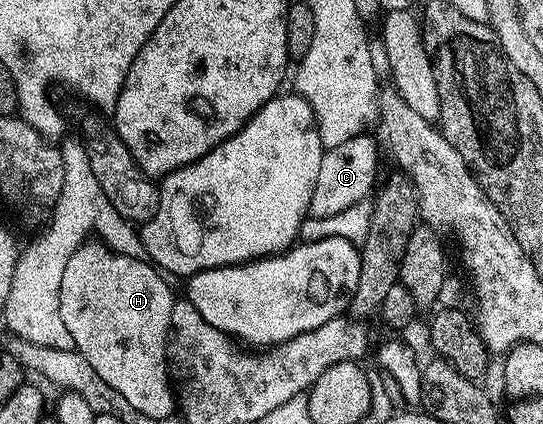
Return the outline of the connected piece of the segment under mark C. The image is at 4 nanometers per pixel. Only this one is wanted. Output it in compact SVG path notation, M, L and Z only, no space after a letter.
M367 133L351 137L344 144L326 148L308 214L315 219L324 219L344 212L351 205L364 202L372 194L371 187L377 171L377 149L379 145L376 138Z

